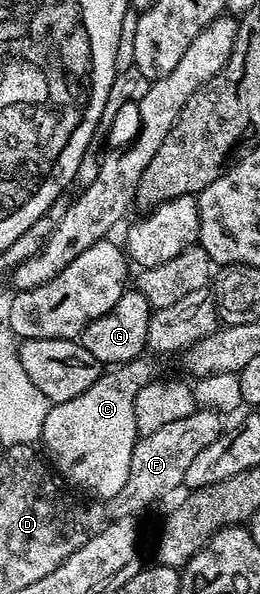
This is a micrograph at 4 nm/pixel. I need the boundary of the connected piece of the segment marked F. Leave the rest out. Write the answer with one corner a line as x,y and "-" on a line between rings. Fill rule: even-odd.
197,409
183,420
173,420
165,424
159,432
150,432
137,437
132,447
130,460
130,476
126,480
126,488
118,492
118,496
110,499
113,515
116,518
132,518
140,514
151,502
159,500
163,494
184,486
186,467
194,461
194,456
206,448
206,444
214,444
214,440
222,432
221,415
215,410

